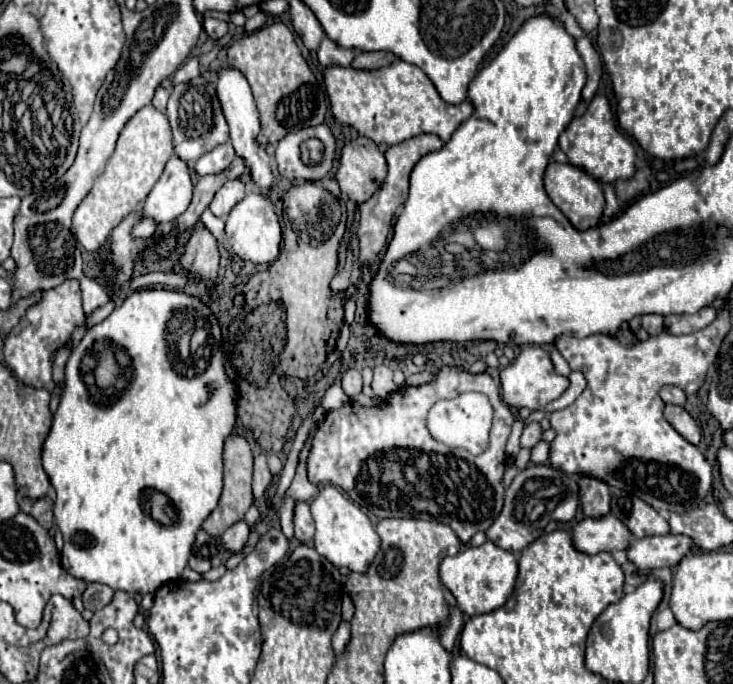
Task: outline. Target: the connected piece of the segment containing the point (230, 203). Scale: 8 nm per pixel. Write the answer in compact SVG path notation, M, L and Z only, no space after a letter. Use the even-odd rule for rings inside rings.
M233 179L227 181L213 197L209 209L213 211L213 215L217 217L225 217L229 215L229 211L245 197L245 183L241 179Z

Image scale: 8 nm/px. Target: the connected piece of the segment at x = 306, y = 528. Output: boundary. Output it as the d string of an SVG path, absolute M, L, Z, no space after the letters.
M295 503L293 523L295 523L295 539L307 545L311 541L311 535L315 533L315 523L309 511L309 503Z

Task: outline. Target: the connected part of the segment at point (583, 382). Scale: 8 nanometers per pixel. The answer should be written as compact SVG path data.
M571 371L571 375L569 375L569 381L571 381L571 385L569 385L569 389L559 397L559 399L555 399L555 401L551 401L543 411L547 411L547 413L553 413L553 411L557 411L557 409L563 409L563 407L567 407L567 405L571 405L581 393L583 393L583 389L587 387L587 379L585 379L585 375L581 373L581 371Z

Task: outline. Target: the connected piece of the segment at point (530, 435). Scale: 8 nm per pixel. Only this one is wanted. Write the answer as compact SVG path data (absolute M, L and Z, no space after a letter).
M529 423L521 435L521 447L535 447L541 441L543 429L539 423Z

